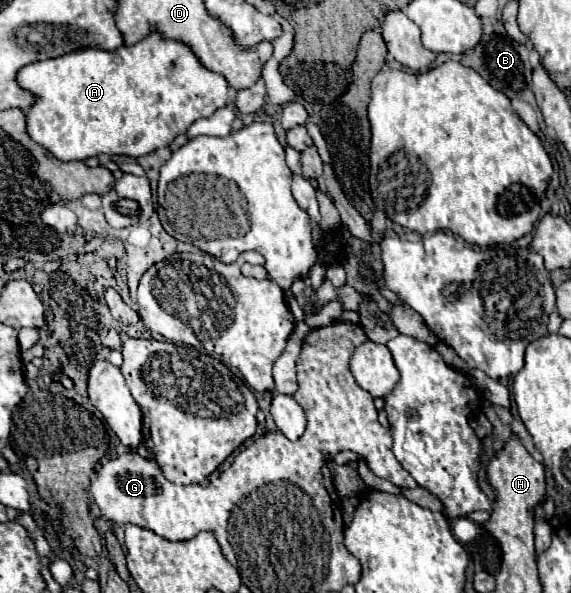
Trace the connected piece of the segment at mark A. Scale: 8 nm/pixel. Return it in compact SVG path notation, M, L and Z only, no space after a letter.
M157 28L133 46L123 44L117 50L79 48L57 58L31 62L17 72L17 84L35 98L27 110L27 134L61 162L85 160L99 154L145 156L169 146L195 120L211 116L229 102L227 80L207 70L187 44L181 40L165 40Z

